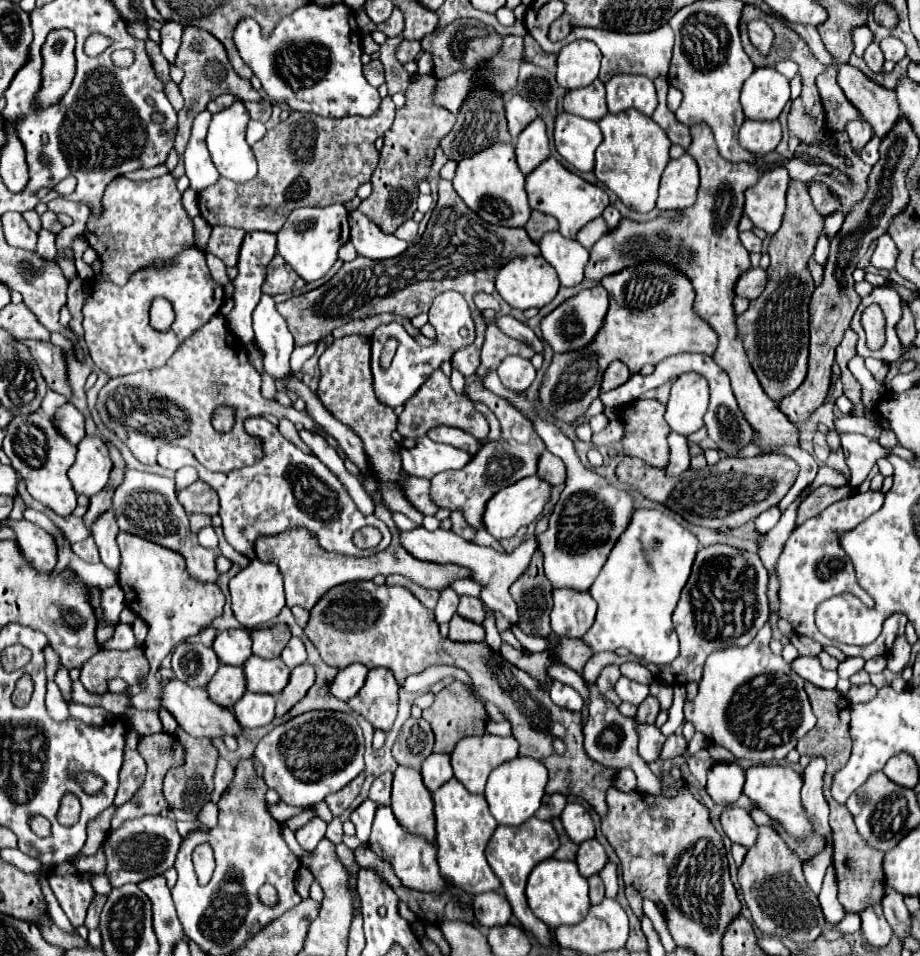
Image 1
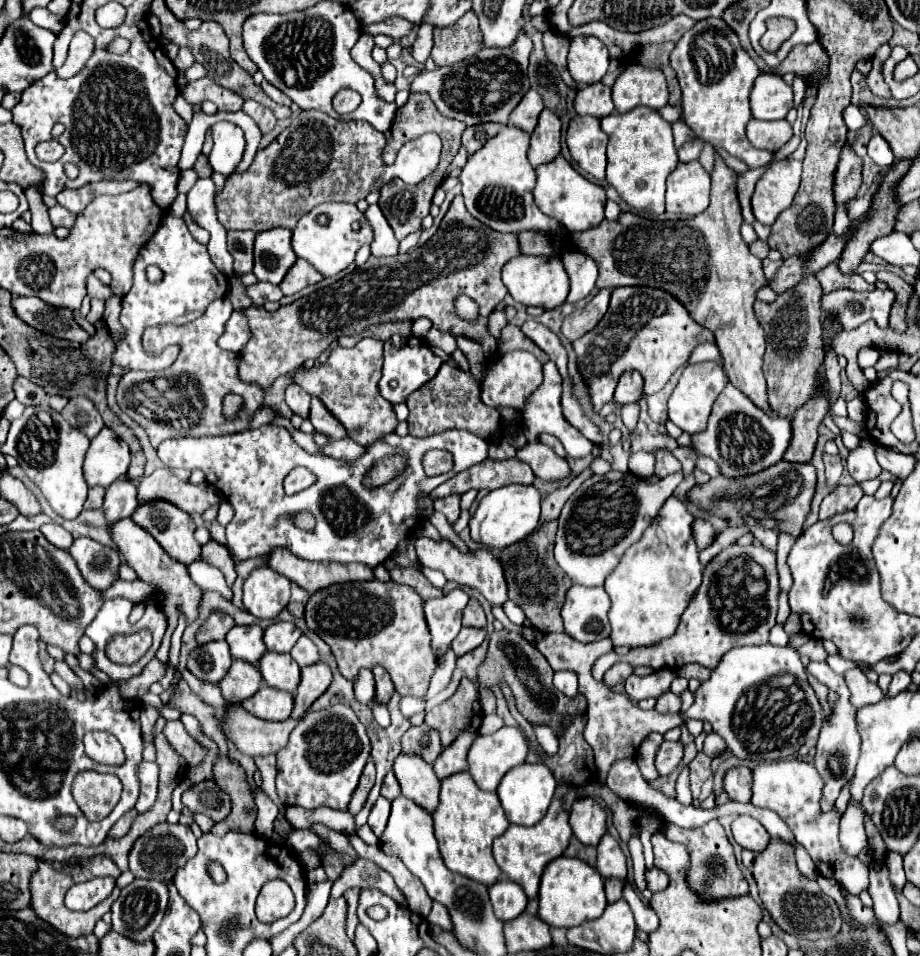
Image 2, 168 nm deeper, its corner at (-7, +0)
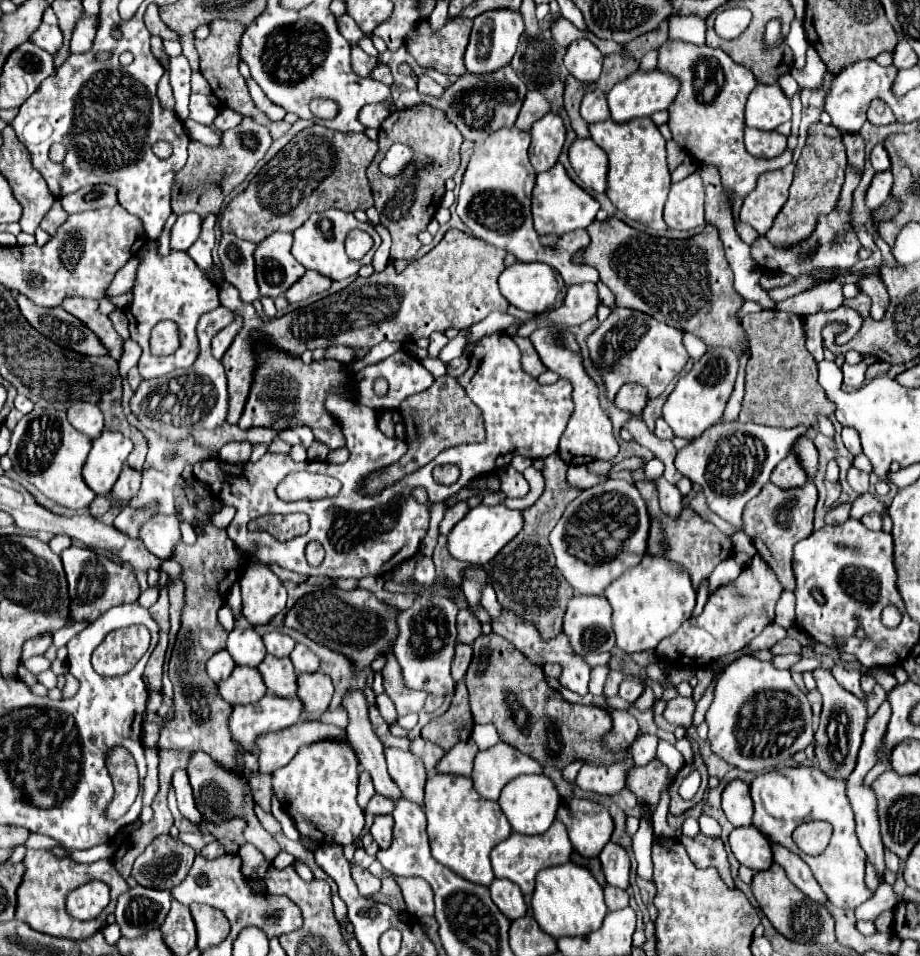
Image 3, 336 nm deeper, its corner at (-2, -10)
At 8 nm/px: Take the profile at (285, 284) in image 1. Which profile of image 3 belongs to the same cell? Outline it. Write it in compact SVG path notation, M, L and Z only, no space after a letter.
M307 270L303 274L303 278L299 282L295 282L295 286L291 286L287 292L285 292L285 298L289 302L301 302L301 300L307 300L309 296L313 294L319 294L323 290L327 290L331 286L331 278L319 274L319 272L313 272L313 270Z

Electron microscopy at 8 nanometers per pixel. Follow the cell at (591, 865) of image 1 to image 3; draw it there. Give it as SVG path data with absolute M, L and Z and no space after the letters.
M609 842L603 848L603 852L599 854L599 860L603 864L603 872L605 872L607 882L611 886L627 890L629 888L629 868L631 868L627 850L615 842Z

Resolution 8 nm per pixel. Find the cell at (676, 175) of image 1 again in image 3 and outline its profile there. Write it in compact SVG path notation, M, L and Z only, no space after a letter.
M697 172L671 186L665 204L665 222L673 230L705 226L705 190Z

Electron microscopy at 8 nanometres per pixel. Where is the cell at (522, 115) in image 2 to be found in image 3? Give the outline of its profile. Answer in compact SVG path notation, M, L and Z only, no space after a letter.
M535 90L533 92L527 92L525 102L523 102L523 108L519 112L519 118L517 118L515 126L519 130L525 130L527 132L527 130L531 130L531 124L535 120L539 120L541 116L545 116L549 110L551 110L551 106L549 106L547 98L543 98L543 94L539 94Z

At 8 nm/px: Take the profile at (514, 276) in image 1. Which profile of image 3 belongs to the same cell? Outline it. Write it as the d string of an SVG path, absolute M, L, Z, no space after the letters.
M515 262L515 264L507 266L499 276L499 288L509 304L517 306L519 310L531 312L531 314L551 312L551 310L559 308L563 304L563 294L567 292L563 278L559 278L559 274L543 262L531 262L531 264Z

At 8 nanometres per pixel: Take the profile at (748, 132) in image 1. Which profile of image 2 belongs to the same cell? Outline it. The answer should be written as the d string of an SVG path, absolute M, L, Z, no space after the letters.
M752 118L746 126L746 136L754 148L776 152L792 138L792 126L788 124L788 120L762 122Z

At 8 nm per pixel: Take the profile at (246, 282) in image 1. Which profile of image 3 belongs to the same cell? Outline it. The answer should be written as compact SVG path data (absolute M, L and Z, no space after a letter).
M275 232L259 242L255 264L261 296L277 298L305 274L305 268L291 254L291 242L293 234L285 232Z

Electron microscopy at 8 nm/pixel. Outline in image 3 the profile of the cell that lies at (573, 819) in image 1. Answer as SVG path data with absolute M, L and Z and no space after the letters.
M587 798L563 800L557 820L567 826L573 848L583 858L597 858L613 834L609 810Z

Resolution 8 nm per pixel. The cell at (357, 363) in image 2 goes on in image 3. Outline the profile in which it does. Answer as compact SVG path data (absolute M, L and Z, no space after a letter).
M263 332L251 334L251 344L255 350L255 358L259 358L259 364L255 366L253 374L253 384L249 390L249 398L245 404L245 410L239 420L241 430L249 428L271 428L271 430L287 430L295 426L309 426L319 442L323 442L329 450L337 450L345 446L343 432L339 424L333 420L331 414L325 410L325 394L329 388L335 384L345 384L349 390L353 390L355 396L355 386L351 374L343 368L341 362L337 360L313 360L311 364L305 364L301 358L291 358L291 354L283 354L283 350L275 350L271 346L271 340Z

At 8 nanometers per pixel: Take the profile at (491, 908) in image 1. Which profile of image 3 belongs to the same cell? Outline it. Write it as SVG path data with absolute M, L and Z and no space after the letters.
M495 878L493 884L489 886L489 890L491 890L493 902L499 906L499 910L509 920L515 920L515 918L525 916L527 906L525 906L523 894L521 894L519 886L515 886L511 880L499 880L499 878Z

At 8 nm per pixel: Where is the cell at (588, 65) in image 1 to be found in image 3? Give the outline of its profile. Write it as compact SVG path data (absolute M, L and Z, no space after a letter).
M587 38L571 42L571 46L567 48L565 68L571 72L571 76L575 76L581 82L595 82L601 74L601 64L603 54Z

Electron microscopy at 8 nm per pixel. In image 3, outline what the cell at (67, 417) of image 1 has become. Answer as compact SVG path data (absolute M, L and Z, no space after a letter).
M77 402L69 410L69 422L89 438L97 438L103 432L103 414L95 404Z

